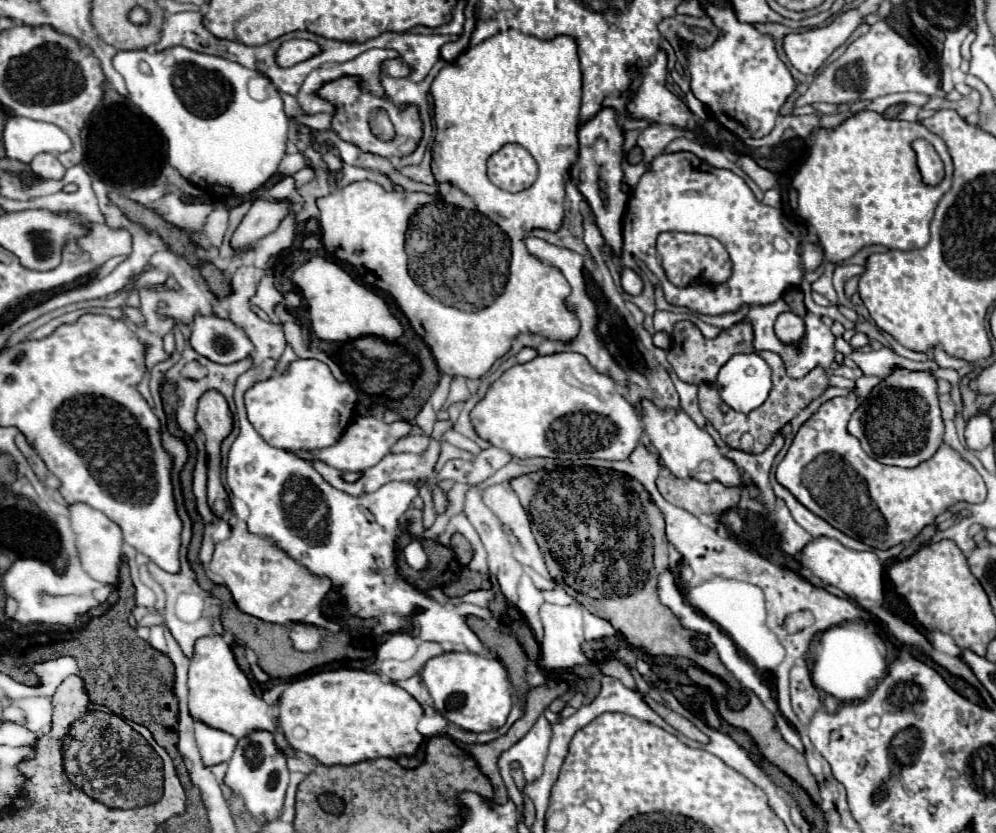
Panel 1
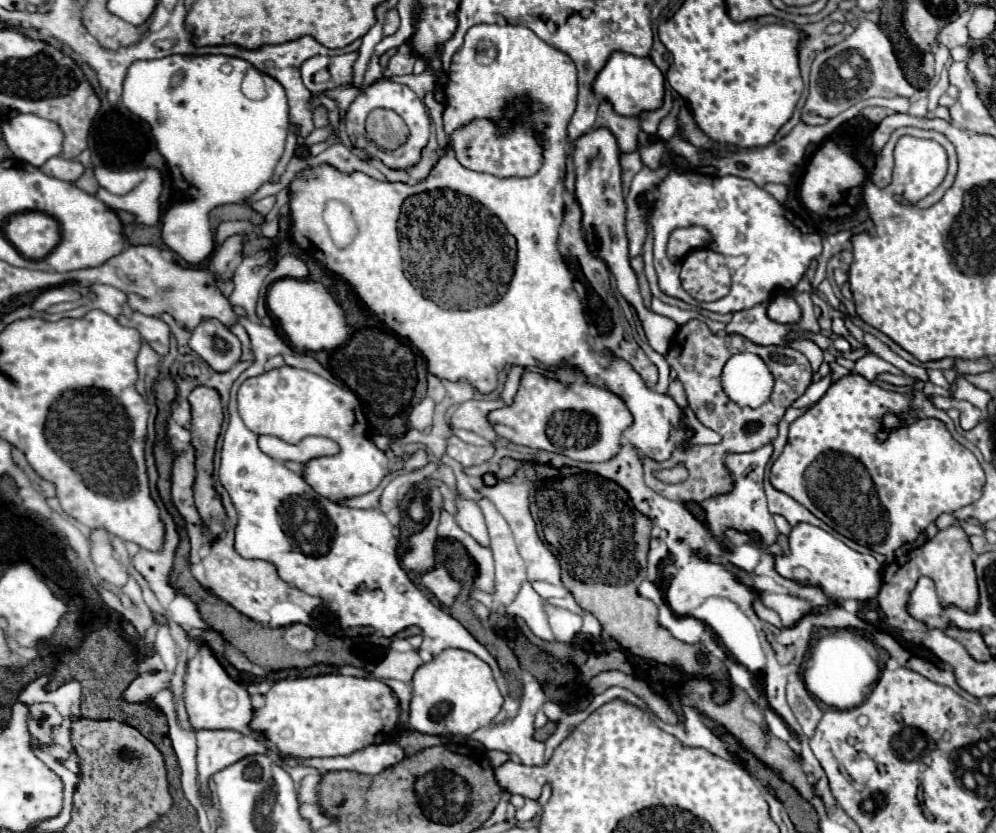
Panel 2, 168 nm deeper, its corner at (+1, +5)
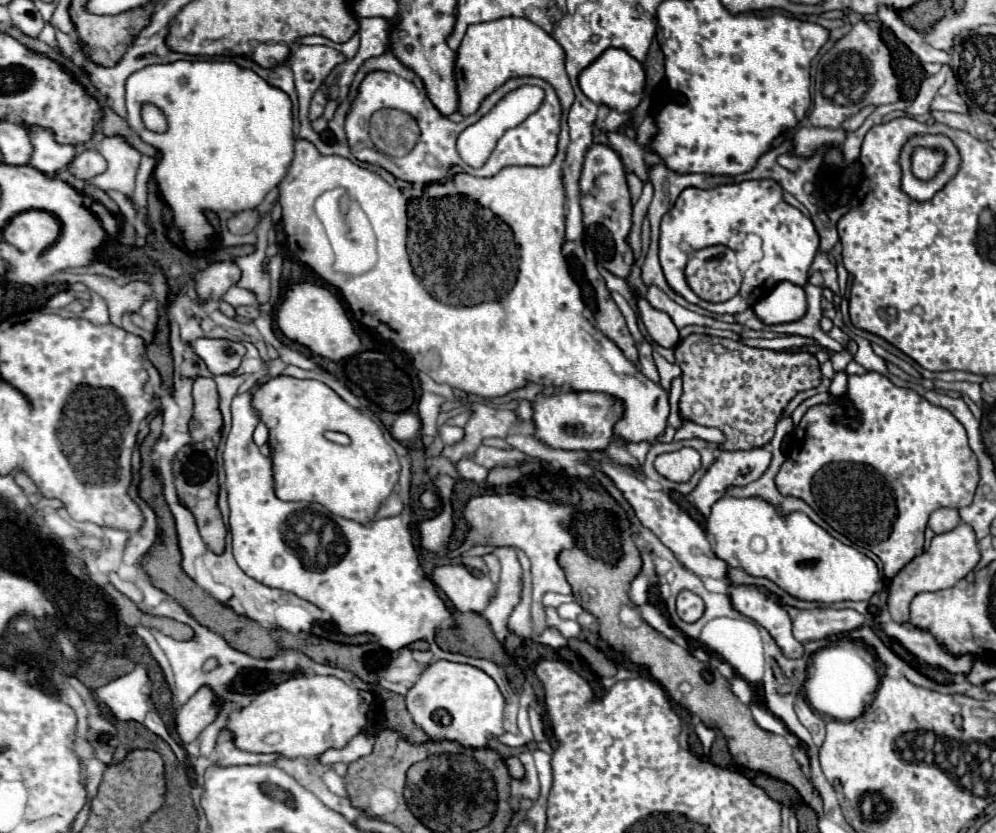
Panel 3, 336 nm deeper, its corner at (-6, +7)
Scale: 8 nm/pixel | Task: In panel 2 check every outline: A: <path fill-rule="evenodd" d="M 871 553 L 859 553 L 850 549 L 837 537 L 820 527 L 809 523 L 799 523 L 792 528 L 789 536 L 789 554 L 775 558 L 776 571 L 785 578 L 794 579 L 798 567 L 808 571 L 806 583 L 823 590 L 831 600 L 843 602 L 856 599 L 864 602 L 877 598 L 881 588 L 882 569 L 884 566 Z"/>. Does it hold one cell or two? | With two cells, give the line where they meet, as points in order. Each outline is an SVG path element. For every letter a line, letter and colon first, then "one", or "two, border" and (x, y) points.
A: one

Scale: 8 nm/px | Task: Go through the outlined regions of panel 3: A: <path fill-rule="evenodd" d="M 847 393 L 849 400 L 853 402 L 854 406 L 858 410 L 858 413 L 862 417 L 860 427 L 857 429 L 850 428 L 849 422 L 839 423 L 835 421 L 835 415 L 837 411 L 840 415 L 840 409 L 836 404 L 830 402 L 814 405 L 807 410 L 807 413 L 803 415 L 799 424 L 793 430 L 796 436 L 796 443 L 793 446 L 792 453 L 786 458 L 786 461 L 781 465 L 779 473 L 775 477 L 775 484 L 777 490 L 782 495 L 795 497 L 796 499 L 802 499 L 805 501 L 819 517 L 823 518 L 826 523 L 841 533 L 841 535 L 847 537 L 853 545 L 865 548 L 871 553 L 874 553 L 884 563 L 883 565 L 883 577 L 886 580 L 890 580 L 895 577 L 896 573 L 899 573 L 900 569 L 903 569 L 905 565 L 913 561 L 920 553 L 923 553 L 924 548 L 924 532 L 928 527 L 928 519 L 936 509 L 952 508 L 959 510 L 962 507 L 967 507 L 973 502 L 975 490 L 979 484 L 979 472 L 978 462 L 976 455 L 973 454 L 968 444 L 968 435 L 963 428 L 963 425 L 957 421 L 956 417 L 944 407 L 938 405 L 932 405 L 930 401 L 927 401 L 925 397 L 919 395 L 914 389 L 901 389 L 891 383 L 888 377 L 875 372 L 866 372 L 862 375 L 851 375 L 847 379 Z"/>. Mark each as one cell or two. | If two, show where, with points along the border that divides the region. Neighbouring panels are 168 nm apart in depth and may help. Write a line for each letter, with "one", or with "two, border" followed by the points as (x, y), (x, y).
A: one

